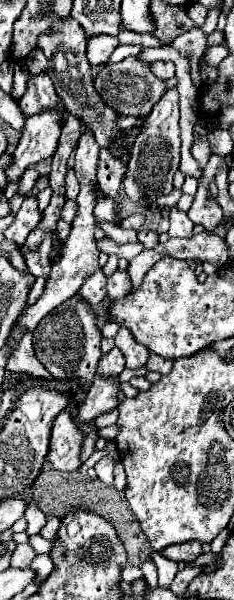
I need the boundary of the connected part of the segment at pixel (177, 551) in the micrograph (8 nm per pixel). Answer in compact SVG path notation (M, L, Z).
M198 541L176 543L174 547L166 547L166 551L162 551L162 555L164 555L166 559L172 559L172 561L176 561L176 563L194 561L200 553L202 553L202 543L198 543Z

